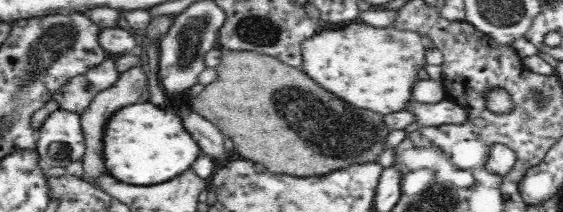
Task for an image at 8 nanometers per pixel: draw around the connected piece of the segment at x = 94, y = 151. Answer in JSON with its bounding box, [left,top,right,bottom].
[79,57,147,182]

